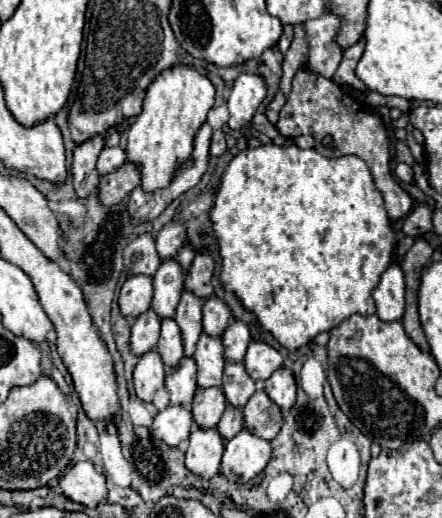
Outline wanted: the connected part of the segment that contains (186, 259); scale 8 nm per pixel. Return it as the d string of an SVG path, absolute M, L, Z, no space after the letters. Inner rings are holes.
M185 244L181 250L179 250L179 254L175 256L175 260L179 260L179 266L183 268L183 272L187 272L189 270L189 266L191 266L191 262L193 262L193 250Z

